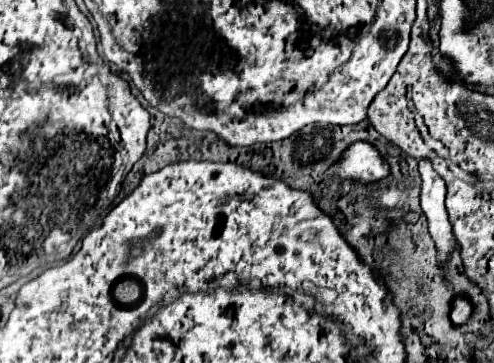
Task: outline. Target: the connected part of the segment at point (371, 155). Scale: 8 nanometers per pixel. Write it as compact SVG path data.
M366 142L352 144L338 160L336 164L336 176L340 178L352 178L352 180L378 180L386 178L390 172L388 164L382 160L380 152Z

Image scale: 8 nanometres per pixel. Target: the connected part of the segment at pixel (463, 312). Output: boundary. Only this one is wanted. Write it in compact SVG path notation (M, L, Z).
M456 296L452 300L452 308L450 308L450 320L454 322L454 326L464 326L474 314L474 304L470 302L468 296Z

